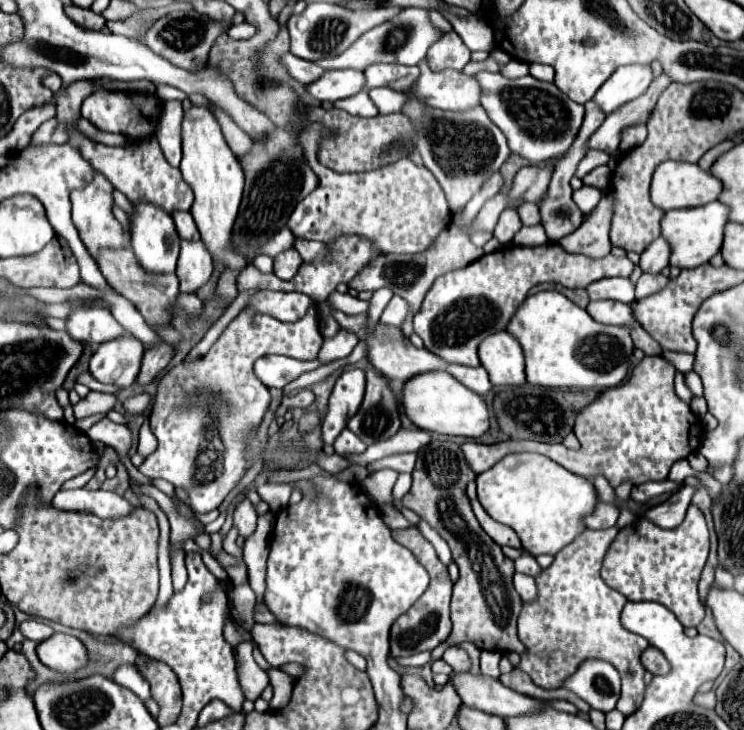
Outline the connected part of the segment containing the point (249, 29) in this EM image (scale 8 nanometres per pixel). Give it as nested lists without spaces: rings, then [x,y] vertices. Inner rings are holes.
[[[243,21],[243,23],[239,23],[239,25],[231,25],[229,31],[227,31],[227,35],[229,35],[231,39],[237,39],[237,41],[251,39],[255,33],[257,33],[257,27],[251,25],[251,23],[247,23],[247,21]]]

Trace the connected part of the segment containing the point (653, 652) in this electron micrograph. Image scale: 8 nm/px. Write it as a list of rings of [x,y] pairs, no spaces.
[[[645,649],[641,655],[641,663],[653,675],[665,675],[669,671],[669,663],[659,649]]]

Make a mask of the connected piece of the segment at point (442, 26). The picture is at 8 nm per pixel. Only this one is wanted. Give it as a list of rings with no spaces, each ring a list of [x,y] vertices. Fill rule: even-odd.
[[[427,9],[429,11],[429,19],[431,19],[431,23],[433,23],[433,27],[437,27],[439,31],[443,31],[443,33],[449,33],[453,27],[451,27],[451,23],[439,13],[439,11],[435,11],[435,9]]]

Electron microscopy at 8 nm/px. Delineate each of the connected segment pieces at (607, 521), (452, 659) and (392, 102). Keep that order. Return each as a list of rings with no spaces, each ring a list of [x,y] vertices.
[[[599,503],[599,509],[595,509],[595,515],[587,517],[587,529],[607,529],[613,527],[619,519],[621,509],[611,503]]]
[[[447,647],[447,651],[443,653],[443,661],[449,663],[455,673],[465,673],[471,665],[467,651],[463,647]]]
[[[377,87],[369,91],[369,97],[373,99],[373,103],[377,105],[379,113],[387,115],[387,113],[397,113],[401,111],[403,103],[405,103],[405,95],[393,91],[391,87]]]

